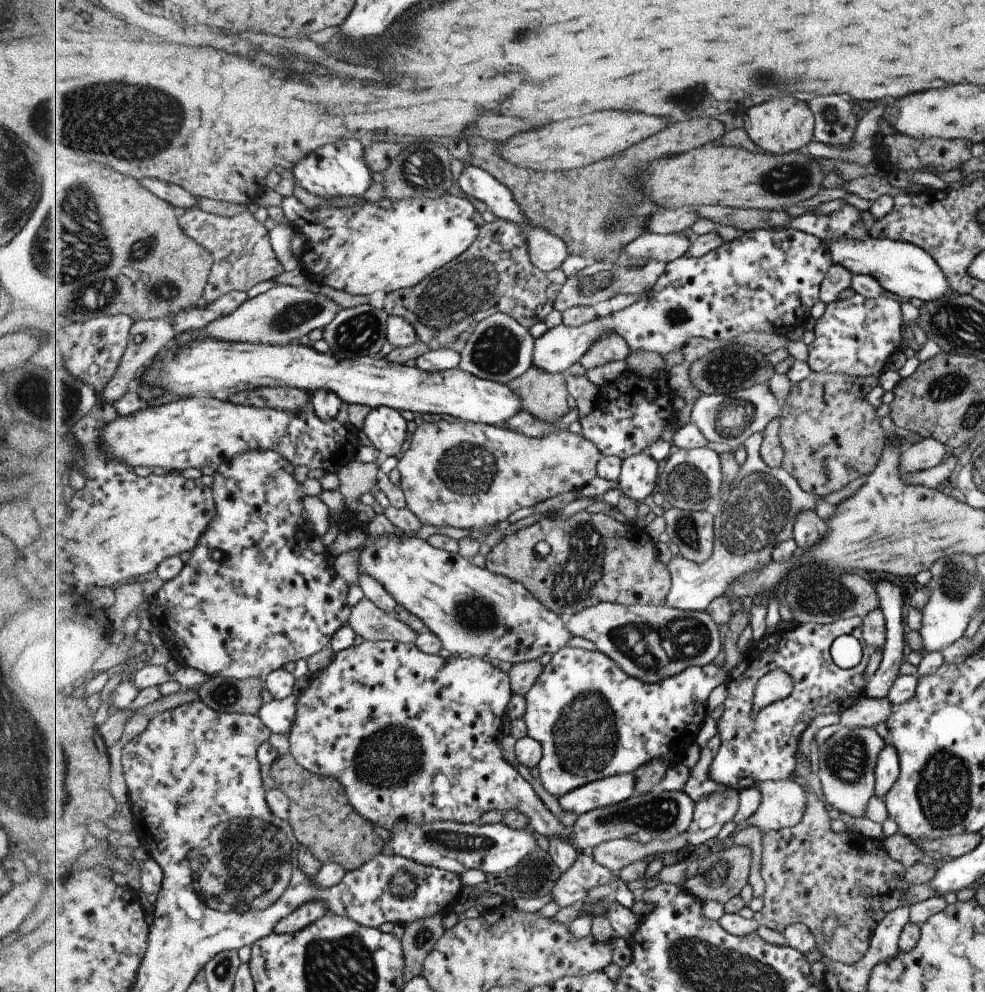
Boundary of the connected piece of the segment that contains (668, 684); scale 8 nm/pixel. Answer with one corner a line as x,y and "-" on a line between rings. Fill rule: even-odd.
567,646
556,652
525,697
527,707
523,716
528,726
528,736
538,740
544,748
538,766
544,788
559,798
593,781
634,773
655,759
662,759
669,766
681,763
684,750
695,744
695,738
709,714
709,694
717,686
726,684
729,676
725,664
719,660
711,664
690,666
675,676
648,683
631,676
613,657
601,650
590,651

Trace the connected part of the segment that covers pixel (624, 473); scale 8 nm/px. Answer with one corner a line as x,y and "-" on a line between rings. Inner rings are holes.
641,453
630,456
622,462
619,488
629,498
643,502
657,490
660,463

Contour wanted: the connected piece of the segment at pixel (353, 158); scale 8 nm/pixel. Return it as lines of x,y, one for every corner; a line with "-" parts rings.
341,140
337,144
325,145
301,160
292,172
297,177
298,186
323,199
333,196
362,197
373,184
373,171
365,160
363,144
359,140

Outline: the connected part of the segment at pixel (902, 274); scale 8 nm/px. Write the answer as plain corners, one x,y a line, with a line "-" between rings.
871,236
864,239
829,239
825,242
828,247
829,254
833,265
845,267
853,275
869,275
872,276
882,290
887,290
899,298
919,298
922,301
937,300
937,297
944,295
945,291
951,291
948,288
948,282
937,266
937,263
918,246
903,241
894,241
884,238
873,238

